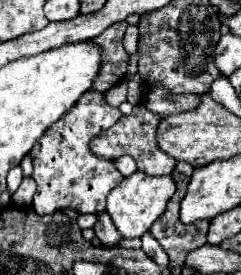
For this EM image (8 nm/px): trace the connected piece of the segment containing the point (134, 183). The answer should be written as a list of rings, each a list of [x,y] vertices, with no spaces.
[[[132,173],[130,177],[124,177],[124,181],[110,191],[106,199],[106,211],[110,213],[118,233],[122,237],[142,237],[144,231],[150,229],[150,225],[164,213],[164,207],[168,199],[174,195],[176,185],[172,177],[150,177],[146,173]]]

